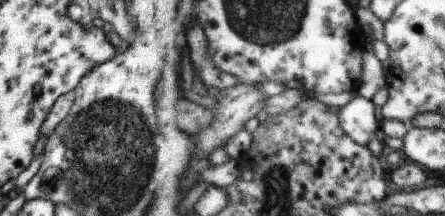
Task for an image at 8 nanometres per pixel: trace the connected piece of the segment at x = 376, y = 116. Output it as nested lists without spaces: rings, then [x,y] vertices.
[[[357,96],[339,109],[338,120],[344,131],[359,144],[366,145],[373,137],[381,137],[380,109],[367,98]]]

